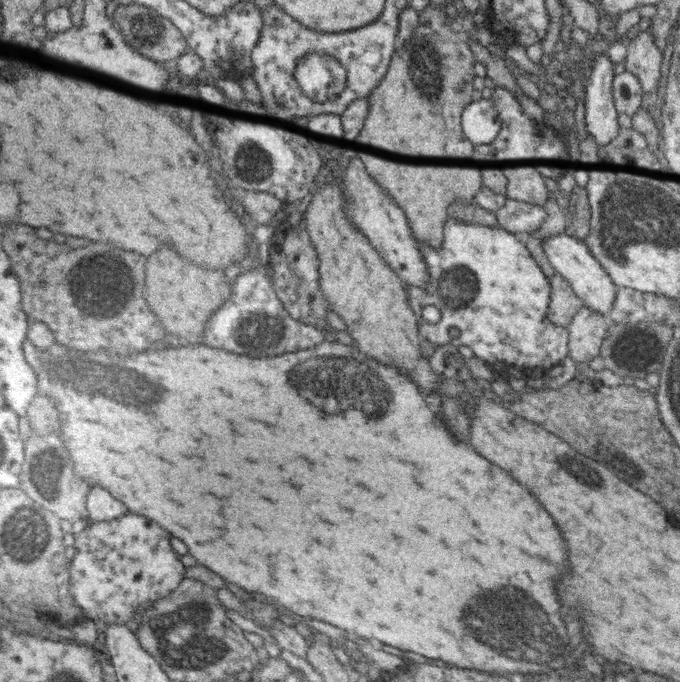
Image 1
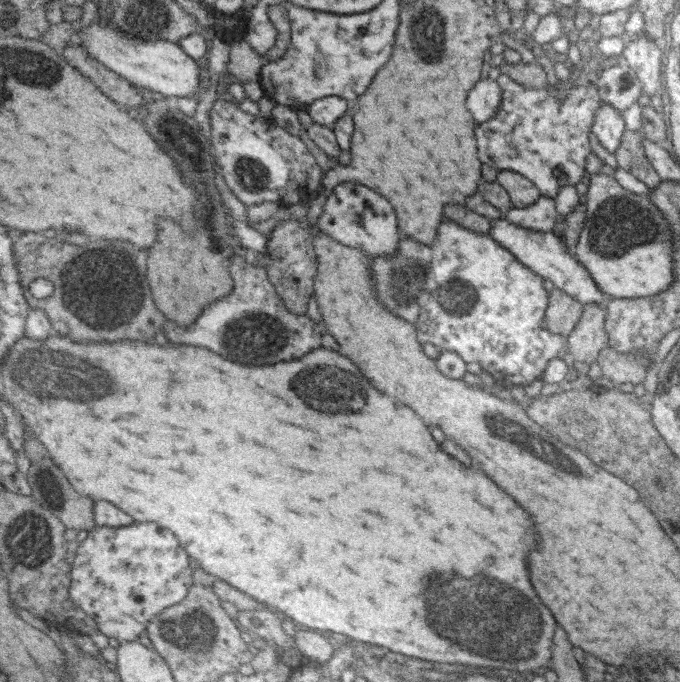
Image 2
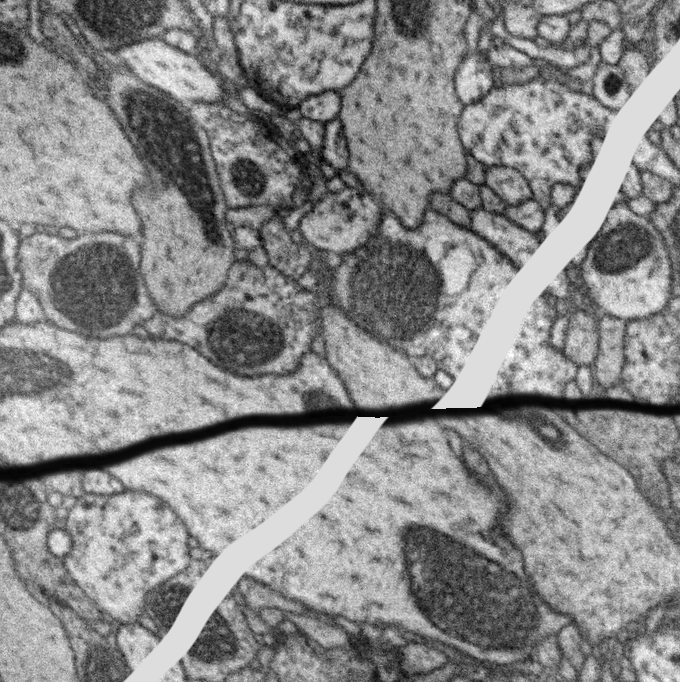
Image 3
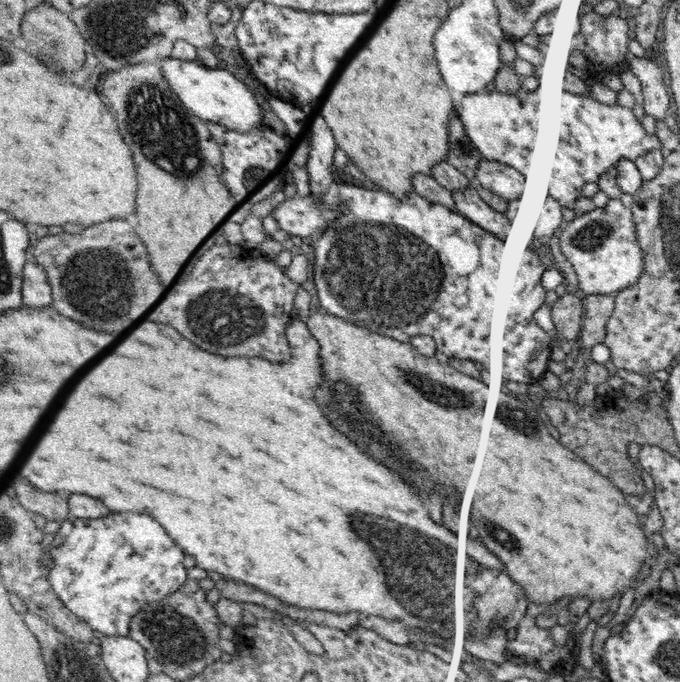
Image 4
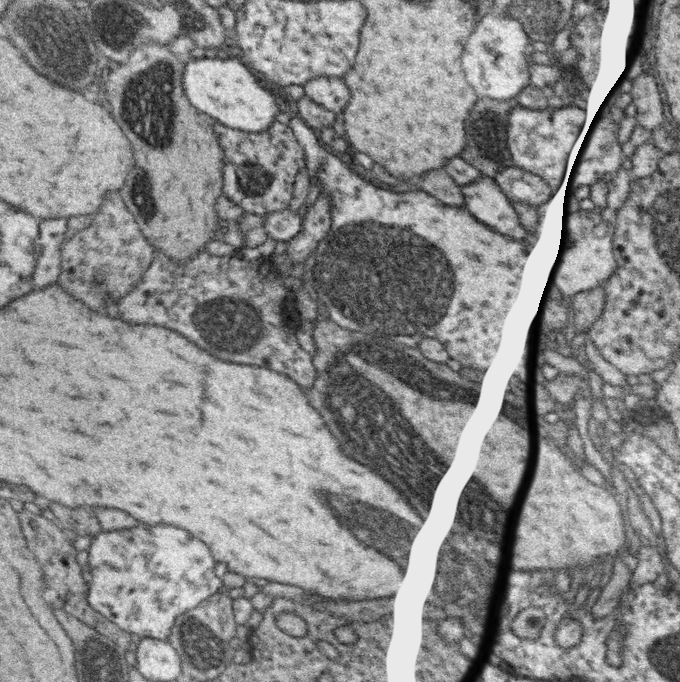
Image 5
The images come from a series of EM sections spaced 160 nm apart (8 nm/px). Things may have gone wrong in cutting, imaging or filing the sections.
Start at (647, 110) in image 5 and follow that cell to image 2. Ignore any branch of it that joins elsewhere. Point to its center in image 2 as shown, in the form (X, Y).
(645, 57)

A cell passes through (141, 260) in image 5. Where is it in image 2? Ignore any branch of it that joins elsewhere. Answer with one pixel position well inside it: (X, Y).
(101, 294)

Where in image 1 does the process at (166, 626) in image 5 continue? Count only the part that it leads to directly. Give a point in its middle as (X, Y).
(119, 566)

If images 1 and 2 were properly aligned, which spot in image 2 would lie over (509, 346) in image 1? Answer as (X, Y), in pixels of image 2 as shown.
(508, 354)

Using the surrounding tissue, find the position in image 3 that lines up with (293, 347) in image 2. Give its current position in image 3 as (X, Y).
(289, 358)

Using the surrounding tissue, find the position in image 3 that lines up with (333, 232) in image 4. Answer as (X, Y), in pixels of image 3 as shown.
(341, 245)

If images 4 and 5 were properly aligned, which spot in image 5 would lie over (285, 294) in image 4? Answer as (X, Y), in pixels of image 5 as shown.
(293, 298)

